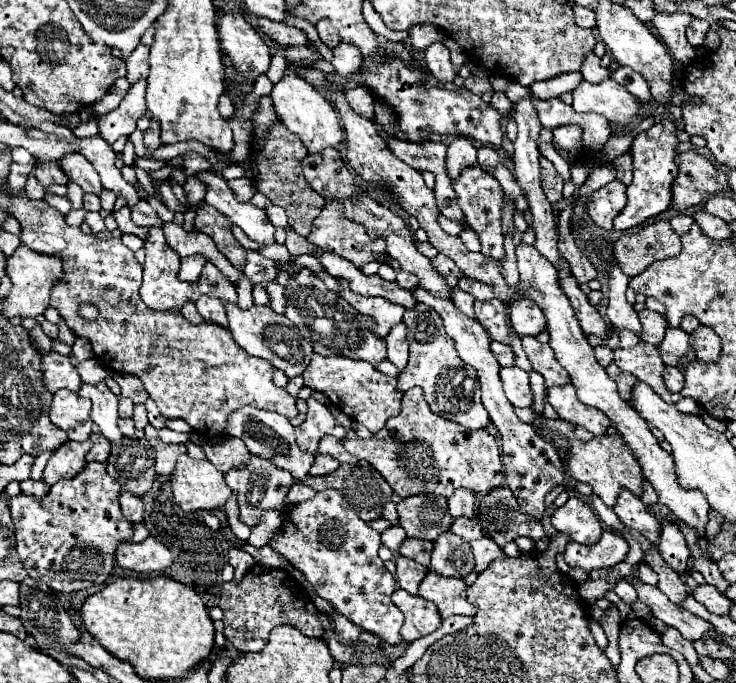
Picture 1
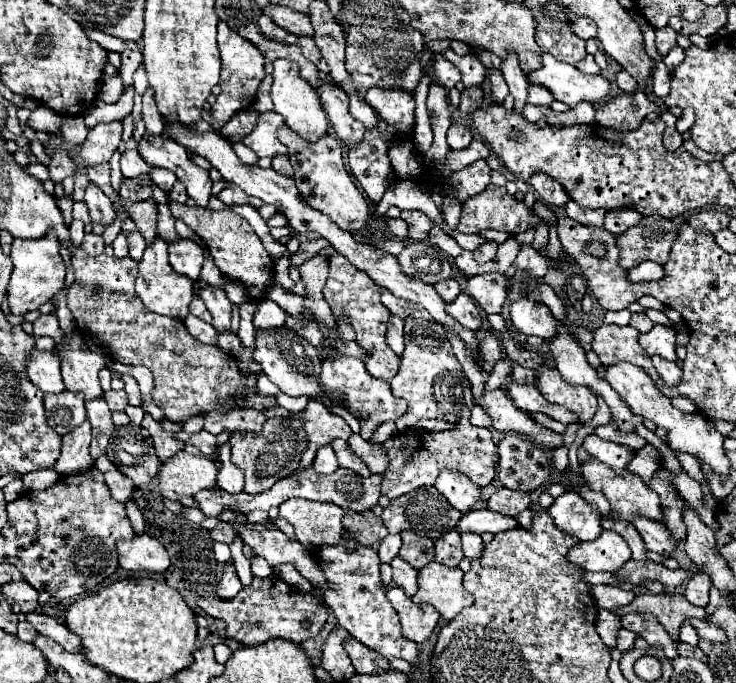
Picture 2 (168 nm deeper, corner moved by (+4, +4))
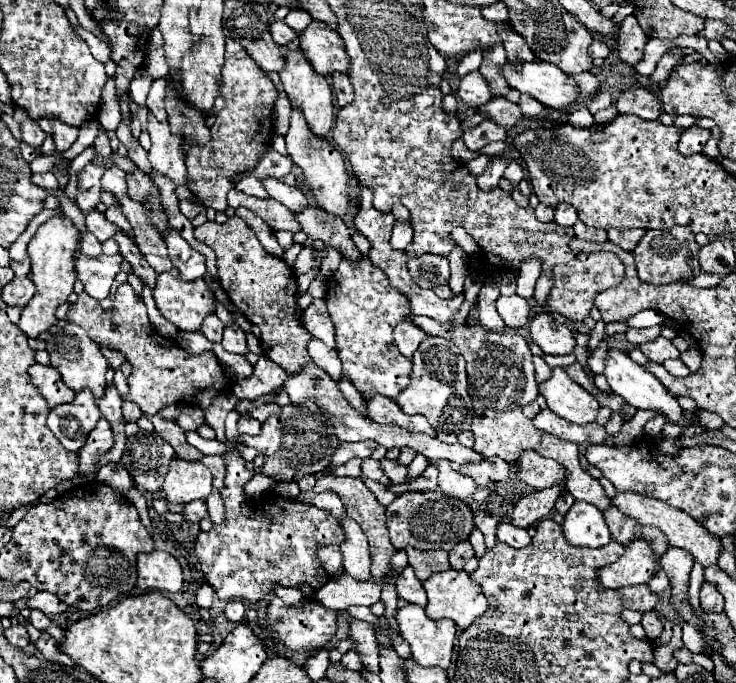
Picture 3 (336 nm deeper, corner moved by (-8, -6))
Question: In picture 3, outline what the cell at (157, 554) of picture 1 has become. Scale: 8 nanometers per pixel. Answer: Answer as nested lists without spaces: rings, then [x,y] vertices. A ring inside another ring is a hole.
[[[162,550],[140,554],[136,558],[138,580],[136,586],[142,590],[178,592],[182,588],[182,568],[178,560]]]

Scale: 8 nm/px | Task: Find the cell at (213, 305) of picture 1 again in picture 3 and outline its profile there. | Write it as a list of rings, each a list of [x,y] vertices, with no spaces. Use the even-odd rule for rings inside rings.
[[[208,314],[202,322],[202,334],[210,340],[210,342],[220,342],[222,340],[222,330],[224,330],[224,324],[220,322],[220,318],[216,314]]]

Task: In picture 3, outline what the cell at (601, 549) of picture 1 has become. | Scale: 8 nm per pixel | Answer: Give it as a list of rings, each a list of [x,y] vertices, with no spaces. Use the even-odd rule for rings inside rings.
[[[634,540],[626,546],[624,554],[598,570],[598,584],[606,588],[620,588],[630,584],[644,584],[656,572],[656,558],[646,540]]]

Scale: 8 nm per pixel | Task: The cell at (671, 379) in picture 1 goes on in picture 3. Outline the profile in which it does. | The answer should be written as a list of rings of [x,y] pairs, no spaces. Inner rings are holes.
[[[668,360],[668,362],[664,362],[662,366],[664,366],[672,376],[688,376],[688,374],[690,374],[688,366],[686,366],[682,360]]]

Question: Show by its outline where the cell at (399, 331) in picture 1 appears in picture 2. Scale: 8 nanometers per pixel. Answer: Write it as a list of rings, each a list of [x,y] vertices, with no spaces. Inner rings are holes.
[[[390,316],[388,330],[386,330],[386,342],[398,356],[402,356],[402,350],[404,350],[404,320],[402,318]]]

